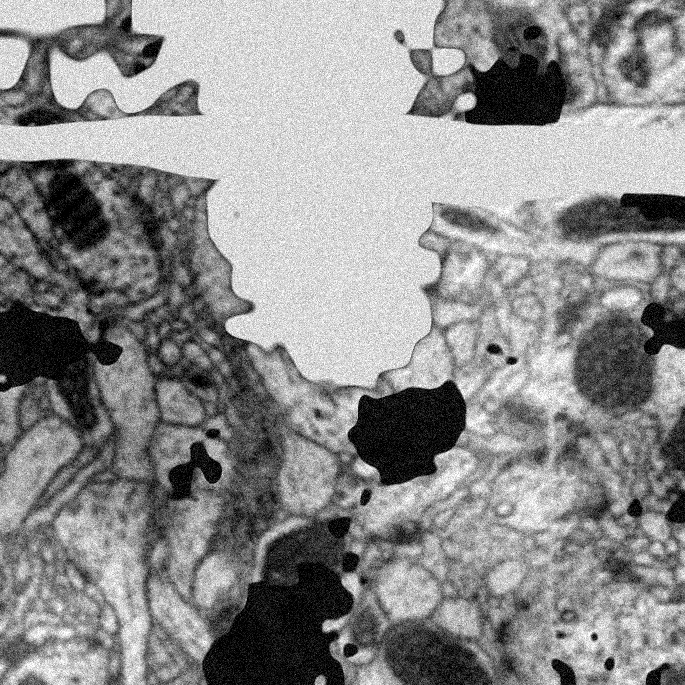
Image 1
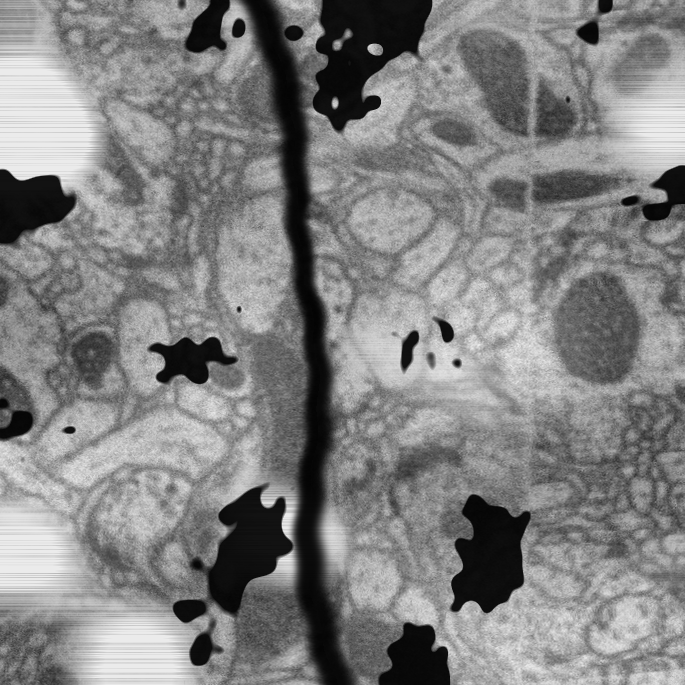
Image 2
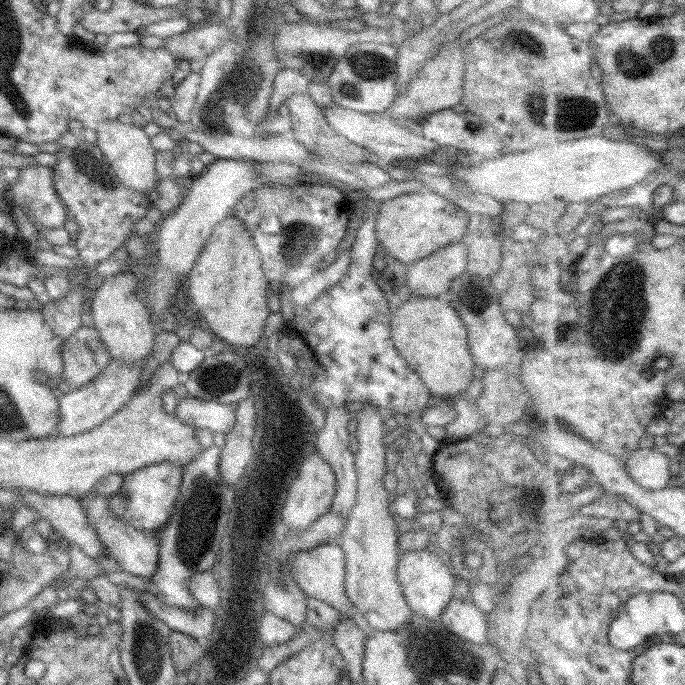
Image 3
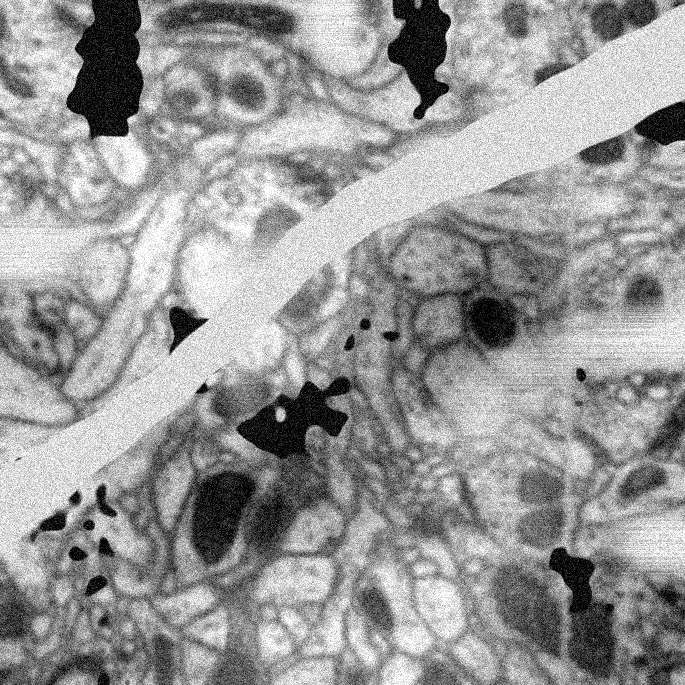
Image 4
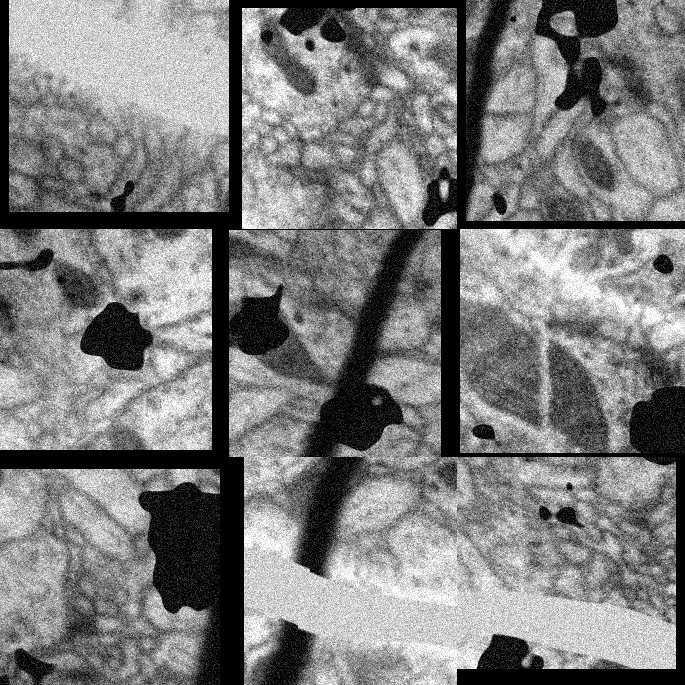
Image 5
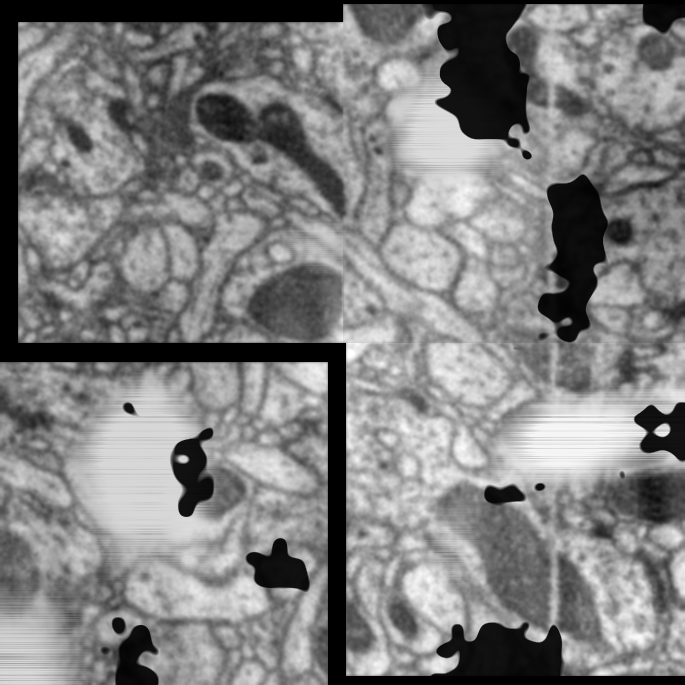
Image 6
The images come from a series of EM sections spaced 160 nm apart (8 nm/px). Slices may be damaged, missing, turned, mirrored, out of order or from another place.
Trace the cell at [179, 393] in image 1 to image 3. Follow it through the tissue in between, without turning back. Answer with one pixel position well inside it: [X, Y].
[212, 416]

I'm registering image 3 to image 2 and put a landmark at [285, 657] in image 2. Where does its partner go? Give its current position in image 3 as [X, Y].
[253, 662]

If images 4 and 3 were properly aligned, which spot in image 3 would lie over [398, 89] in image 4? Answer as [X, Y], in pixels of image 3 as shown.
[416, 116]

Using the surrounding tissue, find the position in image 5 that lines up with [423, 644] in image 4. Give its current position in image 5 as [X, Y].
[630, 190]

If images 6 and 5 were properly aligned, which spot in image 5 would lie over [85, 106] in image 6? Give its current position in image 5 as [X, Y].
[319, 50]

